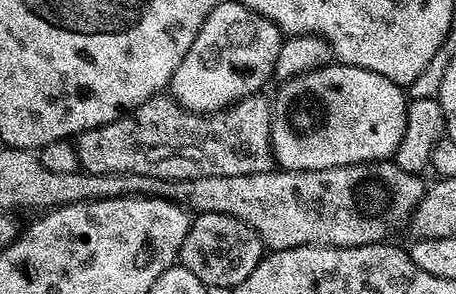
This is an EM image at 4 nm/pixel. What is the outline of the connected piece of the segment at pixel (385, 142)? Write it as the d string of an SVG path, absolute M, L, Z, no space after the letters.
M330 63L319 67L315 71L307 71L303 75L293 77L289 81L282 81L276 86L277 94L271 97L271 143L273 144L274 162L282 170L315 171L316 169L330 169L344 165L358 165L364 161L387 161L396 154L399 143L403 139L403 131L407 127L407 93L404 88L383 75L375 75L375 71L363 71L363 67L351 67L340 63Z

